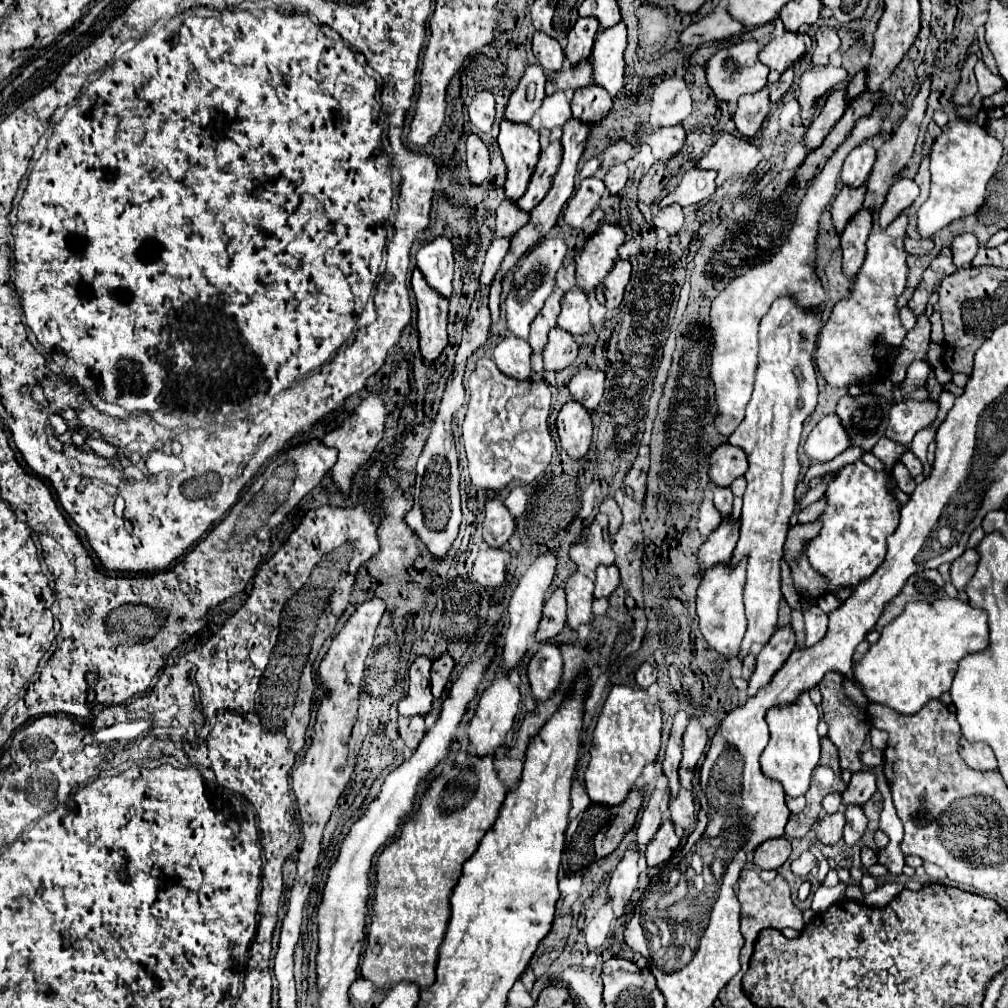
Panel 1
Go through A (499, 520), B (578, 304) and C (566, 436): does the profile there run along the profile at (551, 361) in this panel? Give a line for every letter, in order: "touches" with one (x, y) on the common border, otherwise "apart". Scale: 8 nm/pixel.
A: apart
B: touches (567, 331)
C: apart

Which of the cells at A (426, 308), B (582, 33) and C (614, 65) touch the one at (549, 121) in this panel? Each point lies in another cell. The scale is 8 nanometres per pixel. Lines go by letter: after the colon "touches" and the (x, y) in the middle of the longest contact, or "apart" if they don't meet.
A: apart
B: apart
C: apart

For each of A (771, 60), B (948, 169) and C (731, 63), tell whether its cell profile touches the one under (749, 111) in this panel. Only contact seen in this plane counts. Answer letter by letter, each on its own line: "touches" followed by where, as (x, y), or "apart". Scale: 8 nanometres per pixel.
A: apart
B: apart
C: touches (750, 93)

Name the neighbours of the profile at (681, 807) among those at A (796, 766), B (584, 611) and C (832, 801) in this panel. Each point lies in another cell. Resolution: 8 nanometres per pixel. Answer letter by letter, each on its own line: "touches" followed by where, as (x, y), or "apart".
A: apart
B: apart
C: apart

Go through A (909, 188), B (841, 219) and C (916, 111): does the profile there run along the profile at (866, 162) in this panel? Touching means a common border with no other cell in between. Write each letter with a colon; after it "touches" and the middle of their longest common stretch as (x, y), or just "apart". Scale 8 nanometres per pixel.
A: apart
B: touches (852, 187)
C: touches (873, 165)

